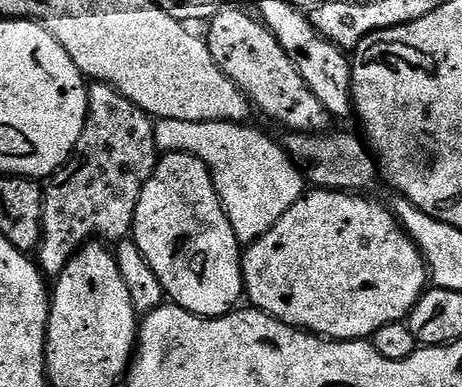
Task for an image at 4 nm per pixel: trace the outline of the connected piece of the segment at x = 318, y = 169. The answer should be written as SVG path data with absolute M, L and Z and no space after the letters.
M332 131L323 134L293 133L287 137L286 151L302 169L309 185L330 192L359 193L375 178L376 172L378 176L377 161L359 135L356 137L348 132Z

